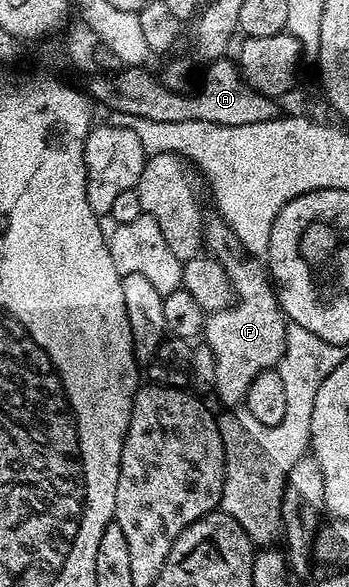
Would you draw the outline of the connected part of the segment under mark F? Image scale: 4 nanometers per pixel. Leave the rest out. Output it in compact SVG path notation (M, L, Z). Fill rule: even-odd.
M217 225L205 227L204 246L217 258L224 272L228 272L235 299L233 305L213 311L207 317L204 344L212 348L212 356L216 358L214 394L226 408L234 408L230 406L241 407L245 403L248 386L258 373L275 369L284 356L288 319L278 302L269 269L242 247L232 228Z

